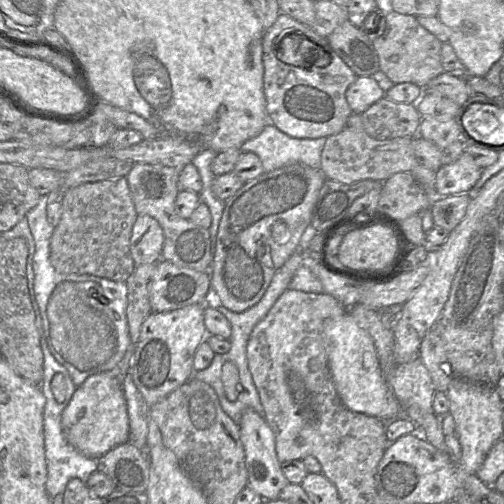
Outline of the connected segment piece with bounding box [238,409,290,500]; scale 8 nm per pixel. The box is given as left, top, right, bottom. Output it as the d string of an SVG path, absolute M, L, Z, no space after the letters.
M246 409L239 422L240 438L245 451L245 465L248 473L247 487L264 500L279 499L281 490L290 482L281 470L276 454L275 436L264 417L253 409Z

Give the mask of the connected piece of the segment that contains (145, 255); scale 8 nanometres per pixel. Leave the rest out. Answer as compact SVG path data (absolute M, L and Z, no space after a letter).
M145 214L138 215L132 229L130 251L137 265L157 263L162 259L164 233L159 222Z

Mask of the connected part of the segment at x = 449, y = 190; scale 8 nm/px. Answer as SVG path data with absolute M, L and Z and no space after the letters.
M464 151L457 161L436 171L435 188L441 196L468 193L480 179L483 169Z

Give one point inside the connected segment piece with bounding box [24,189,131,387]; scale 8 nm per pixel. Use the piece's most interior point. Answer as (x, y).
(84, 319)

